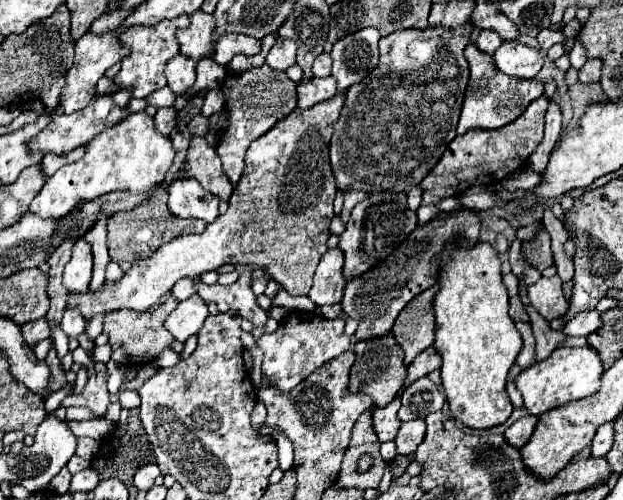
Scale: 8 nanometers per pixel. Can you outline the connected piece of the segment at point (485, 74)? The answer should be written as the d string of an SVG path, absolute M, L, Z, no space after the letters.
M475 43L467 45L465 57L467 57L469 67L471 67L471 79L469 79L465 101L463 101L463 109L461 109L457 135L463 135L469 129L505 127L511 121L515 121L529 107L529 103L535 101L537 97L541 97L543 91L545 91L545 85L541 81L519 79L519 77L509 77L509 75L501 73L495 67L493 57L489 53L483 53L481 49L477 49Z

